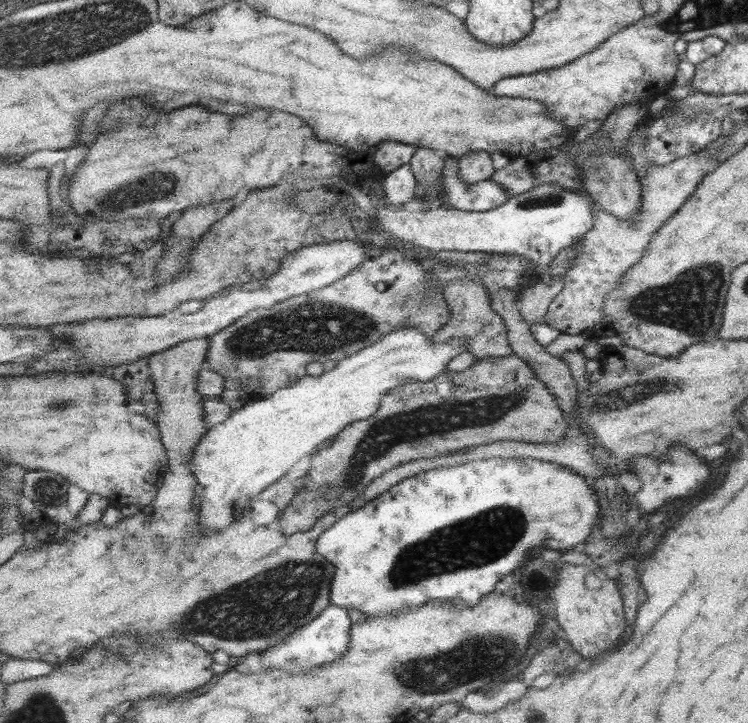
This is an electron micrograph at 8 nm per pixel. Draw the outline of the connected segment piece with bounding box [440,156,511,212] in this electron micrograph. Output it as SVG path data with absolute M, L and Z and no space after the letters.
M457 157L446 158L442 174L442 190L447 196L448 206L469 212L485 212L505 204L511 198L509 190L501 186L496 180L483 179L481 182L467 182L458 171Z

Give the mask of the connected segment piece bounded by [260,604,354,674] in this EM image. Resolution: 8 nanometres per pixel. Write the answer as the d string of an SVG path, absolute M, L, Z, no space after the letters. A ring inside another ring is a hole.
M331 604L315 620L295 630L278 645L267 647L262 651L260 662L265 670L280 668L285 672L304 674L316 666L323 666L346 656L346 652L350 650L353 625L347 608Z

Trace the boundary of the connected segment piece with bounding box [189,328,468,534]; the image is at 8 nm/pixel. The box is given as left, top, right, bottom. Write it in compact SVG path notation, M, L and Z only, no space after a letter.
M400 328L399 330L394 330L394 332L388 334L383 340L375 342L371 346L360 350L357 354L339 361L333 369L323 373L321 377L303 377L302 380L297 381L294 385L289 386L289 388L280 389L277 393L271 395L270 398L252 402L247 404L243 409L235 411L226 422L221 423L219 427L211 429L207 436L203 436L201 442L197 443L197 446L192 452L193 460L191 460L189 467L191 467L191 471L195 473L195 477L197 477L199 485L201 486L199 494L200 526L207 534L211 534L211 532L223 532L227 526L233 524L233 506L235 506L237 500L247 498L249 502L252 502L254 498L261 494L266 488L274 485L279 479L283 479L285 474L295 466L295 462L297 462L299 458L303 459L305 456L308 458L310 458L311 455L315 456L315 453L323 447L322 443L325 444L325 440L329 440L332 437L336 438L339 432L345 430L347 426L353 425L354 422L367 421L370 416L377 414L382 408L383 398L385 398L385 394L387 394L389 390L395 390L395 387L398 388L398 386L404 384L412 382L429 382L434 378L437 378L442 372L447 371L447 364L449 364L455 356L459 356L461 352L467 351L467 341L468 338L452 338L449 342L433 342L432 338L429 338L422 333L422 330L417 328Z

